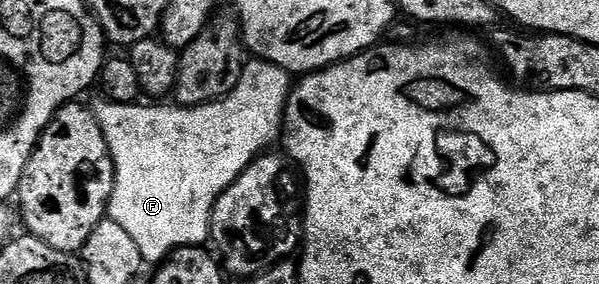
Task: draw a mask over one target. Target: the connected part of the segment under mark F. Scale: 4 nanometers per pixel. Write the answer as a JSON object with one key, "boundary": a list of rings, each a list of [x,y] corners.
{"boundary":[[[251,59],[244,64],[235,90],[222,101],[180,107],[175,103],[122,105],[103,99],[99,106],[94,106],[94,115],[103,129],[115,164],[110,220],[121,223],[133,243],[137,243],[148,266],[158,266],[180,247],[199,247],[204,244],[203,240],[206,242],[210,238],[211,212],[217,199],[241,176],[247,164],[260,156],[275,136],[280,136],[292,88],[292,78],[272,61]]]}

